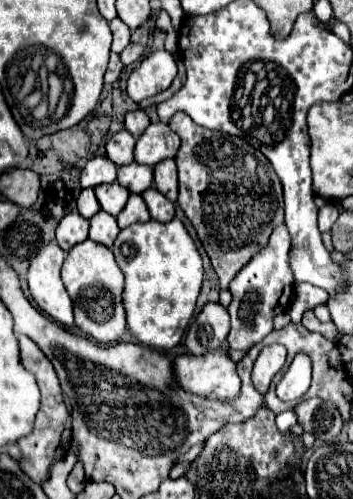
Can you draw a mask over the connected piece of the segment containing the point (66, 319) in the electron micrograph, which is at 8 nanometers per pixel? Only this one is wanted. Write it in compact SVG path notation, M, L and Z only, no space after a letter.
M57 241L43 245L39 253L31 259L31 265L27 271L27 283L29 283L31 297L35 299L39 309L45 311L49 317L53 317L57 323L71 329L73 305L59 277L65 255L67 253L59 249Z

